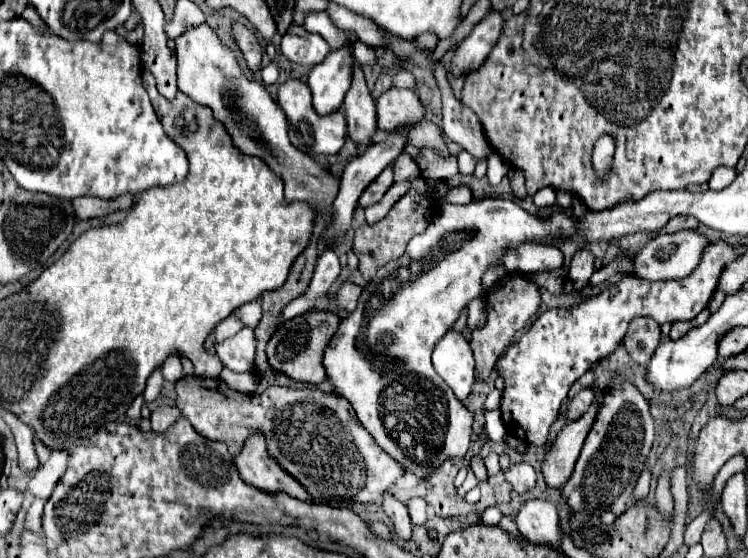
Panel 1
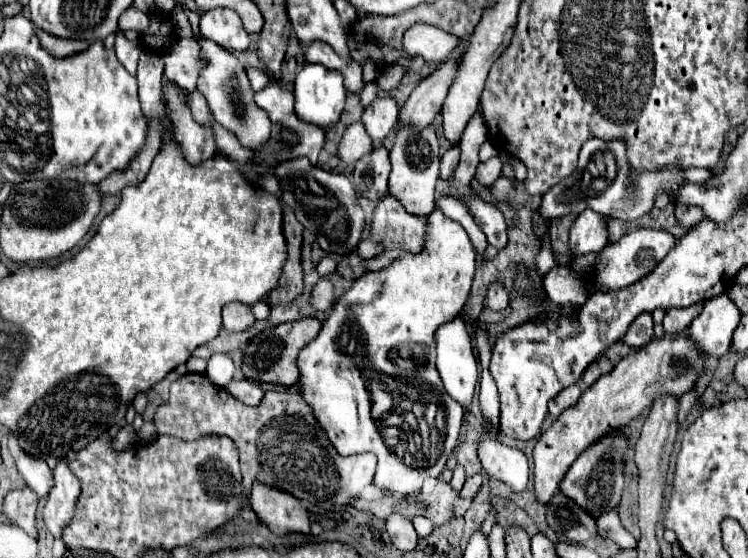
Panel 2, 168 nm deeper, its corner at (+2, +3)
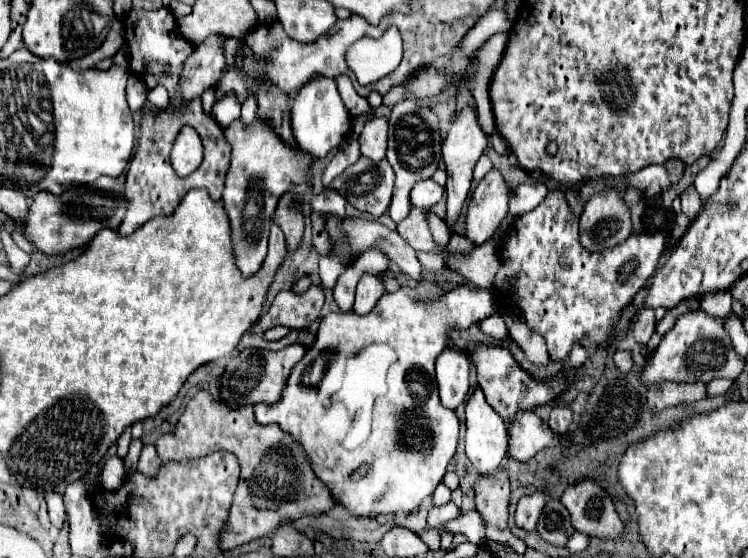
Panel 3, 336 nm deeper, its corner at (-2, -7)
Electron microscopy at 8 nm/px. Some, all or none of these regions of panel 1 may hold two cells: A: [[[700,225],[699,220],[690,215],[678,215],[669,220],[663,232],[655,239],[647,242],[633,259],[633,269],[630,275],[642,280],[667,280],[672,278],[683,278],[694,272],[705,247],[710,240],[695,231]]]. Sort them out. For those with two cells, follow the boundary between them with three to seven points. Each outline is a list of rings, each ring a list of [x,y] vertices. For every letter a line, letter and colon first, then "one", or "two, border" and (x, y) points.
A: two, border (694, 231), (692, 229), (681, 229), (676, 232), (663, 232)

